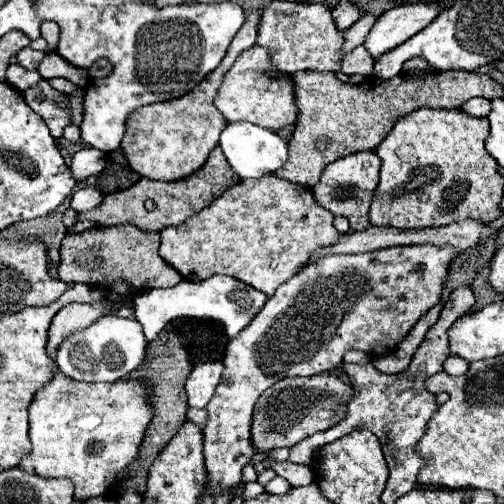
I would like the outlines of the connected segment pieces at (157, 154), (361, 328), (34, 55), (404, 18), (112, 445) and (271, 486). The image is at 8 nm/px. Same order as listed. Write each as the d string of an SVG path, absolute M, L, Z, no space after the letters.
M258 10L246 18L246 22L242 24L242 30L234 36L220 66L214 72L210 72L208 78L204 78L204 82L194 86L194 90L190 90L188 94L184 94L176 100L140 106L138 110L134 110L128 116L126 134L122 138L120 148L122 148L130 168L136 174L146 176L150 180L176 182L176 180L182 180L182 178L194 174L196 170L200 170L200 166L204 166L210 150L214 146L218 146L220 132L228 124L226 118L220 114L220 110L212 102L218 94L218 88L220 88L222 78L228 72L228 68L232 68L232 64L244 50L254 46L258 18L260 18Z
M394 246L366 254L342 254L328 256L312 266L304 266L298 274L278 286L274 296L268 298L264 310L232 340L224 356L222 380L216 394L208 402L208 420L204 426L204 458L208 480L216 492L238 486L242 480L242 468L252 460L256 450L250 444L250 420L258 396L270 388L276 380L288 376L314 376L342 366L346 350L360 350L368 356L380 356L392 352L412 330L412 326L438 304L444 290L450 264L458 258L452 246Z
M28 46L28 48L20 50L16 58L18 58L18 64L20 64L22 68L26 68L26 70L36 70L36 68L40 66L40 62L42 62L42 58L44 58L44 56L46 56L44 52L32 50L32 48Z
M416 4L416 6L396 6L384 12L370 28L364 48L372 54L372 58L380 58L382 54L398 48L406 40L410 40L416 32L426 28L438 14L438 4Z
M62 372L54 380L40 388L30 406L30 442L32 452L18 464L20 470L28 474L38 474L42 478L68 478L76 486L74 500L86 502L88 498L102 496L108 492L114 476L120 474L134 458L136 450L144 438L146 426L150 424L152 410L148 406L148 392L144 382L138 380L118 380L112 384L86 384L76 382Z
M278 476L271 480L264 488L270 494L283 495L290 490L291 485L286 479Z

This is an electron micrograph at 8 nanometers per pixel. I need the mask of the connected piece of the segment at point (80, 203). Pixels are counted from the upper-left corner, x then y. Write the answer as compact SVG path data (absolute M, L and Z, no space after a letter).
M86 186L86 188L80 188L72 194L72 200L70 200L70 208L76 210L76 212L86 212L86 210L92 210L96 208L96 204L100 204L104 198L104 194L98 190L98 188L92 188L92 186Z

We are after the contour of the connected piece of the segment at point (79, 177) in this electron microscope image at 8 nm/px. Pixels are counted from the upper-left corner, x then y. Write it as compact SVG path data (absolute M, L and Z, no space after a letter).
M82 148L72 156L70 172L76 182L82 182L90 176L100 174L102 168L104 168L104 154L96 148Z

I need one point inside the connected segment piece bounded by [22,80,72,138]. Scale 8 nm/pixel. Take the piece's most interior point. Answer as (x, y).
(53, 106)

